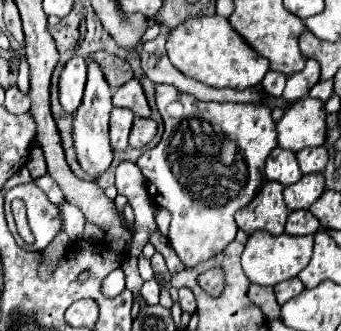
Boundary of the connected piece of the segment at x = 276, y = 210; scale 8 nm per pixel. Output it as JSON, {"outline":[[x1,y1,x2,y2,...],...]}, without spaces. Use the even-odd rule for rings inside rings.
{"outline":[[266,182,254,200,236,212,236,224,248,236,256,230,266,230,272,236,284,232,288,208,282,198,284,186,278,182]]}

